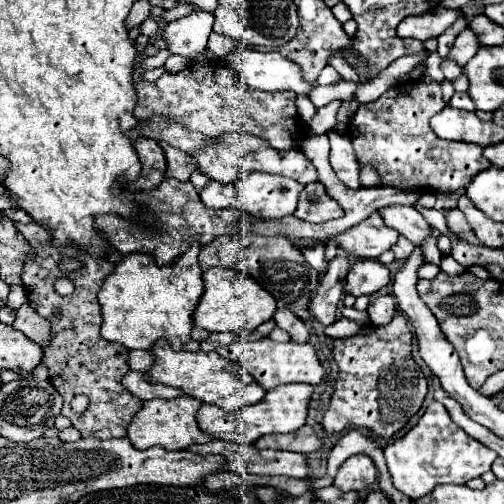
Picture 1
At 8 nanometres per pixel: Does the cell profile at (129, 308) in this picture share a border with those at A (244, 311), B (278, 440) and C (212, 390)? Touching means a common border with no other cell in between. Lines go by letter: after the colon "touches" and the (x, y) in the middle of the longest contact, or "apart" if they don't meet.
A: touches (199, 299)
B: apart
C: touches (167, 344)

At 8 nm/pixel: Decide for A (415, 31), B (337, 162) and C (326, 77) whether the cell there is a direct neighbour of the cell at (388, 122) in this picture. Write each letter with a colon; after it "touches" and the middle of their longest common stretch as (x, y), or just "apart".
A: apart
B: touches (353, 148)
C: apart

